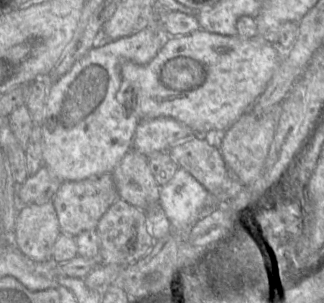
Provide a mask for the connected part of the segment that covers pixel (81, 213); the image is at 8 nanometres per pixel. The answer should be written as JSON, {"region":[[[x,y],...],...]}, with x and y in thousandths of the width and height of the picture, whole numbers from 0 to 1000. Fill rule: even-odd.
{"region":[[[346,571],[247,597],[194,597],[160,657],[188,772],[235,782],[256,762],[296,756],[312,716],[364,653]]]}

